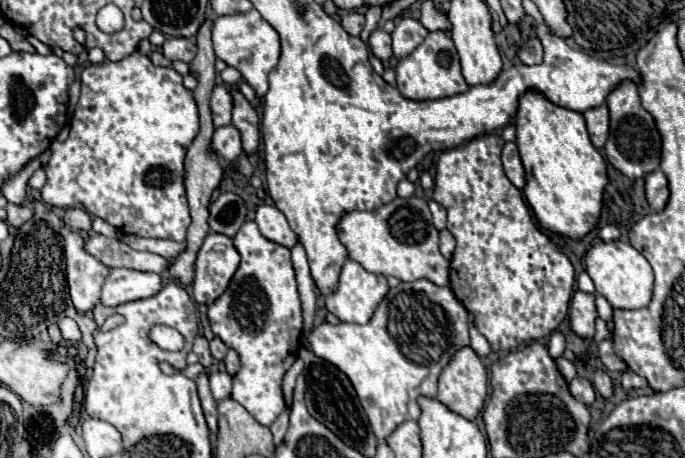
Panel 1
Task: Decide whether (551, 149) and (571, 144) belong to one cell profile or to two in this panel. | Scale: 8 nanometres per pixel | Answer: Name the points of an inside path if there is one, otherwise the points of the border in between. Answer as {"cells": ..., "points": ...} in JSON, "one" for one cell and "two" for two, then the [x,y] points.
{"cells":"one","points":[[561,148]]}

